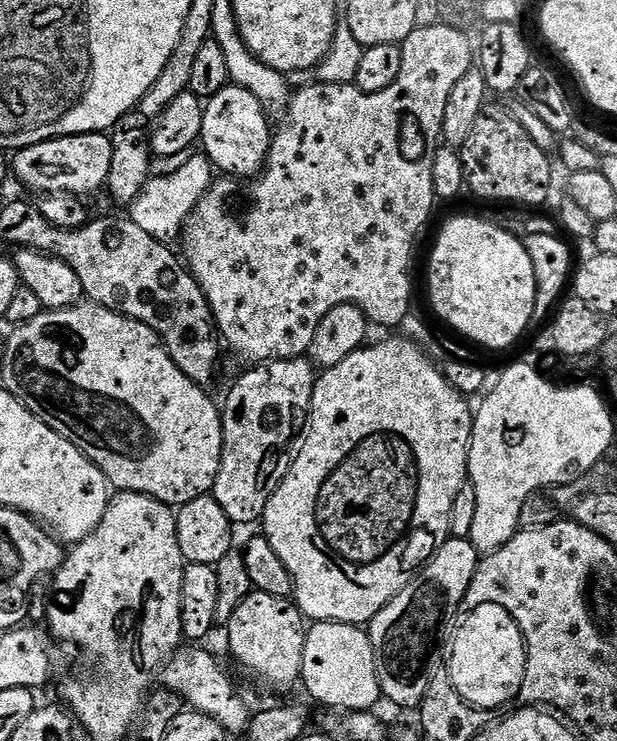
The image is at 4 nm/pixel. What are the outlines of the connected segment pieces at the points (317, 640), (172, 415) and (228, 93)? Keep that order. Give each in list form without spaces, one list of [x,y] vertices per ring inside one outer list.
[[[316,622],[307,629],[302,654],[302,685],[320,704],[328,708],[341,708],[344,712],[364,712],[381,703],[380,687],[376,677],[376,659],[372,640],[363,627],[354,624],[326,624]]]
[[[81,302],[73,304],[70,308],[55,310],[40,310],[33,320],[20,324],[8,336],[8,349],[4,352],[4,380],[3,387],[9,392],[18,393],[20,400],[35,414],[46,426],[53,428],[58,434],[68,437],[69,440],[79,442],[81,445],[93,444],[96,448],[105,448],[116,456],[121,456],[128,463],[130,471],[136,475],[135,491],[146,492],[155,496],[157,500],[171,502],[180,506],[190,500],[195,500],[198,494],[204,494],[211,489],[214,477],[220,468],[220,455],[224,449],[224,422],[221,409],[207,396],[205,389],[195,384],[170,358],[168,349],[160,335],[140,320],[133,320],[131,316],[112,306],[105,306],[95,302]]]
[[[227,84],[224,86],[224,88],[218,92],[215,93],[212,97],[209,97],[205,104],[203,105],[202,111],[201,111],[201,119],[200,119],[200,134],[199,134],[199,141],[202,146],[204,146],[203,151],[205,152],[205,155],[208,157],[212,164],[213,171],[216,171],[219,175],[222,175],[226,178],[233,178],[236,180],[248,180],[251,178],[254,178],[260,174],[260,172],[264,169],[264,163],[267,160],[268,152],[269,152],[269,146],[272,142],[272,129],[270,130],[270,124],[268,122],[268,118],[265,114],[267,112],[261,105],[259,100],[256,100],[254,98],[254,94],[251,94],[250,91],[246,90],[245,87],[238,87],[233,84]]]

